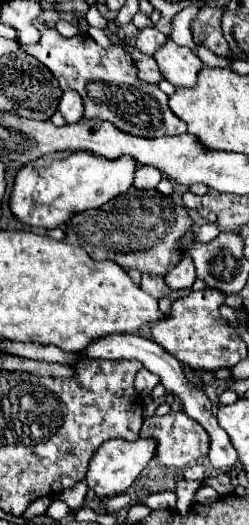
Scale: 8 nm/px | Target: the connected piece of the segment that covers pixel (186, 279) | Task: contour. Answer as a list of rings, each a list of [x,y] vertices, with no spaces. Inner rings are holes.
[[[183,255],[181,261],[165,275],[165,283],[171,287],[171,289],[185,289],[185,287],[191,287],[195,283],[197,275],[195,275],[195,265],[191,261],[191,257]]]

